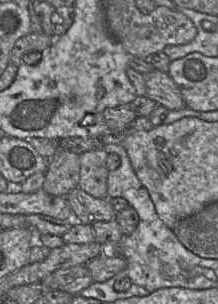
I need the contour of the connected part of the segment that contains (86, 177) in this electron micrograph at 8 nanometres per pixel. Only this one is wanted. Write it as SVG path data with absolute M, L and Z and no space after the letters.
M104 149L79 155L80 178L78 187L94 198L107 197L108 169L105 166L108 153Z

